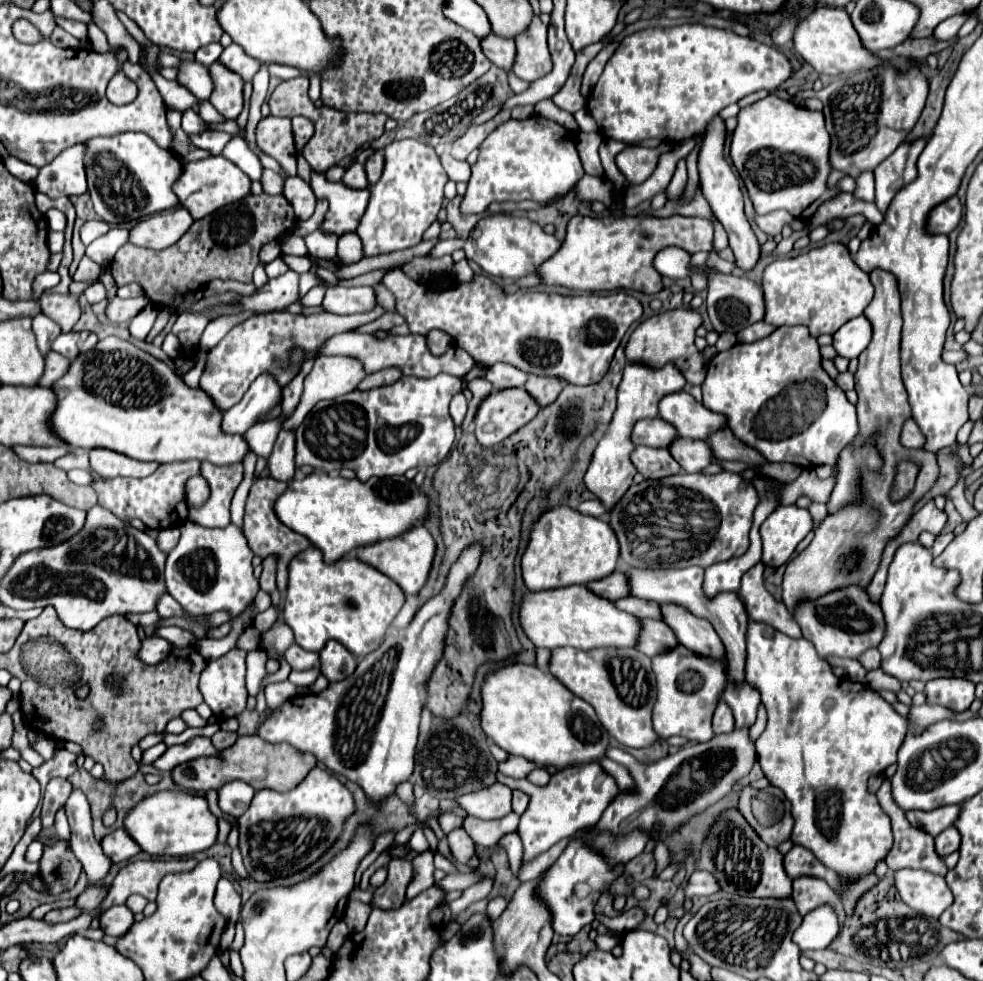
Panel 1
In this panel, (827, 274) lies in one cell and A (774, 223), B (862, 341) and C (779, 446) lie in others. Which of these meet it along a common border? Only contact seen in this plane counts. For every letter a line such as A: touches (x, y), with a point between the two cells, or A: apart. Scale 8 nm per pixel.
A: apart
B: touches (846, 322)
C: touches (798, 325)

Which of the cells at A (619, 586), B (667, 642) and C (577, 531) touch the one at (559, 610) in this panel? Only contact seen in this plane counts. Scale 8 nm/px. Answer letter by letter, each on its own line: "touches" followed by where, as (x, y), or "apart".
A: touches (598, 594)
B: touches (638, 634)
C: touches (556, 588)

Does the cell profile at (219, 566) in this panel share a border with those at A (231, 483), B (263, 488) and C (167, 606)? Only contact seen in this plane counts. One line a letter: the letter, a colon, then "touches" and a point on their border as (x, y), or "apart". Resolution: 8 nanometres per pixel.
A: touches (206, 526)
B: touches (247, 542)
C: touches (177, 602)

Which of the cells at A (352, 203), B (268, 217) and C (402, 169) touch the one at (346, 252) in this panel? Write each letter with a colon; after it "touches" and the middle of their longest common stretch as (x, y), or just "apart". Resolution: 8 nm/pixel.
A: touches (346, 232)
B: apart
C: touches (361, 243)

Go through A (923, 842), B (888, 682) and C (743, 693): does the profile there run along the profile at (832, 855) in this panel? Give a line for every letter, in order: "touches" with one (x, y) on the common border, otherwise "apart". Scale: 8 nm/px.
A: touches (890, 822)
B: touches (869, 687)
C: touches (754, 688)

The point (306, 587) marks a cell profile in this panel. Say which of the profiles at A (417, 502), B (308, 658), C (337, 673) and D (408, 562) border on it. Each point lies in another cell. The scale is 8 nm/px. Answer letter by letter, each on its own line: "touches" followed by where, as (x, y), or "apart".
A: touches (322, 555)
B: touches (304, 648)
C: touches (341, 644)
D: touches (380, 572)

